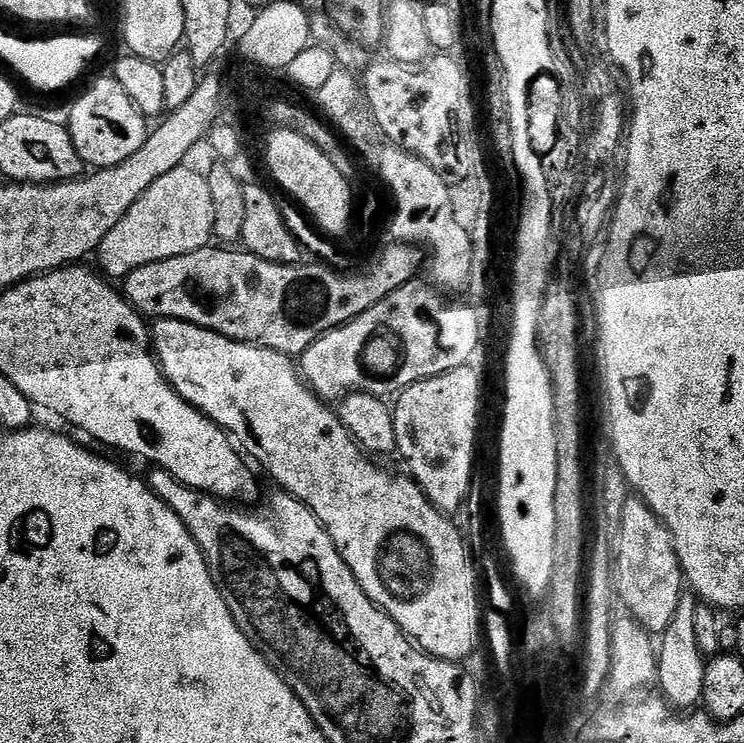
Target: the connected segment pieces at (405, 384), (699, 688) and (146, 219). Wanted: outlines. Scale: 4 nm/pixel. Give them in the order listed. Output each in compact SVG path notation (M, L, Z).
M392 295L387 296L349 324L341 324L317 338L298 357L298 371L304 383L325 402L339 402L349 392L365 392L381 398L392 398L403 392L412 385L408 380L400 380L404 368L408 368L408 360L412 360L412 352L408 352L408 340L392 328L396 316L400 312L392 308Z
M681 595L678 610L674 610L674 618L670 626L659 637L658 659L656 661L656 680L660 689L659 695L667 700L676 710L692 710L701 703L704 694L704 665L706 658L698 646L698 636L694 634L694 618L698 600L695 595Z
M181 166L170 170L170 174L162 174L162 178L155 180L148 188L146 199L142 198L134 206L130 206L128 214L120 219L118 226L114 226L110 234L106 234L106 238L98 249L101 268L99 271L105 277L123 278L130 275L138 266L146 266L150 262L174 258L178 254L190 254L199 248L209 247L213 239L214 206L210 202L208 177L203 171L195 172L194 169L188 167Z

